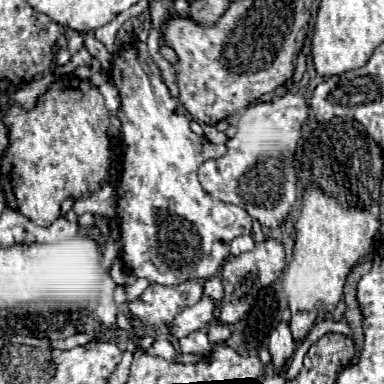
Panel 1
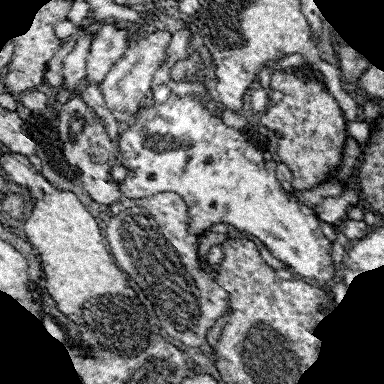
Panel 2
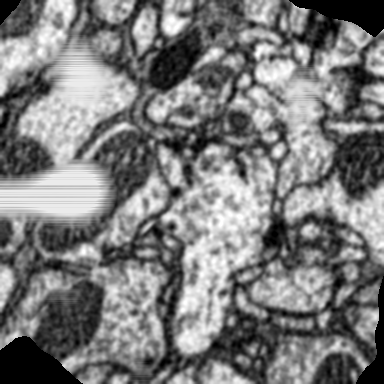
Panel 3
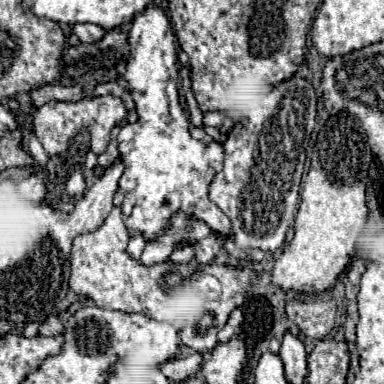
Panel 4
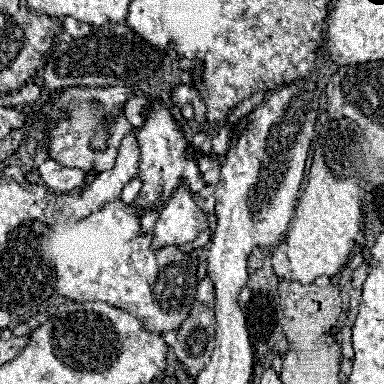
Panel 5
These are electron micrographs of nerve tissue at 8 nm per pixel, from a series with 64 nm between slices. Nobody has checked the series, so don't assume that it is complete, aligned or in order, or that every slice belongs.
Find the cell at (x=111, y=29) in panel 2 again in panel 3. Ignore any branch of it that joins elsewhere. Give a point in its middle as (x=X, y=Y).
(x=284, y=77)

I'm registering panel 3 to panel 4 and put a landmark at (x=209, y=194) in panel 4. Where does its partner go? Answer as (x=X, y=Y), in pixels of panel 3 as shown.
(x=168, y=194)

